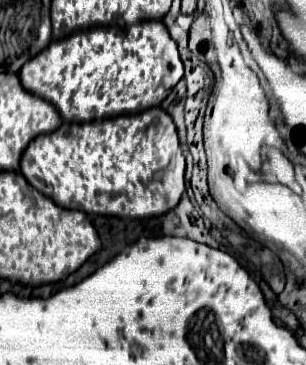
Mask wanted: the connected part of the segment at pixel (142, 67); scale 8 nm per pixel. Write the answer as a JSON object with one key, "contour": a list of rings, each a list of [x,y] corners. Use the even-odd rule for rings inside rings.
{"contour":[[[142,21],[130,27],[90,27],[66,39],[50,41],[22,71],[22,85],[50,101],[64,121],[86,123],[124,113],[140,113],[160,105],[182,79],[184,67],[176,41],[162,21]]]}

